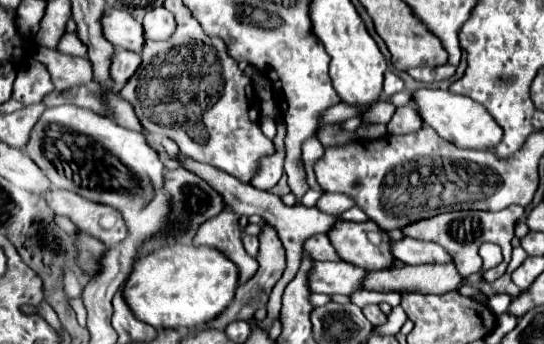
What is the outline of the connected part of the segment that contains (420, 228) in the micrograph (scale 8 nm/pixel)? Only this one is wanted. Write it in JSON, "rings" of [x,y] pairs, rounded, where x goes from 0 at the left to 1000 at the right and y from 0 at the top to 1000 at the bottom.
{"rings":[[[939,596],[925,613],[914,613],[914,619],[899,619],[899,613],[847,613],[847,619],[811,619],[811,625],[800,625],[800,631],[789,631],[789,637],[774,637],[774,642],[763,642],[748,660],[741,660],[741,683],[748,689],[759,689],[759,695],[774,695],[774,701],[796,701],[803,712],[811,712],[829,747],[833,747],[833,765],[840,776],[840,788],[847,794],[847,805],[862,805],[866,794],[877,794],[888,782],[888,759],[881,747],[881,712],[899,701],[899,706],[914,706],[921,724],[925,724],[925,759],[906,776],[906,782],[895,782],[888,794],[888,811],[895,823],[917,811],[936,759],[939,759],[939,695],[943,695],[943,660],[947,648],[961,631],[965,608],[954,602],[954,596]]]}

